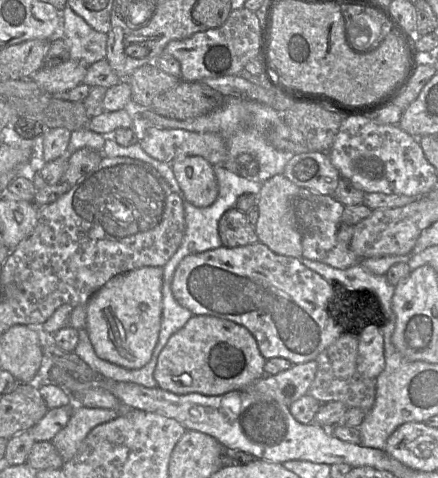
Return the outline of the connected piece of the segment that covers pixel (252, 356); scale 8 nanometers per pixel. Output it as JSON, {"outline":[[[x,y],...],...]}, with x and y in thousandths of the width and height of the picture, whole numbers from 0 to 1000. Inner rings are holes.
{"outline":[[[441,659],[388,703],[361,745],[349,789],[358,810],[400,824],[507,826],[550,816],[605,785],[607,751],[575,697],[527,669]]]}

